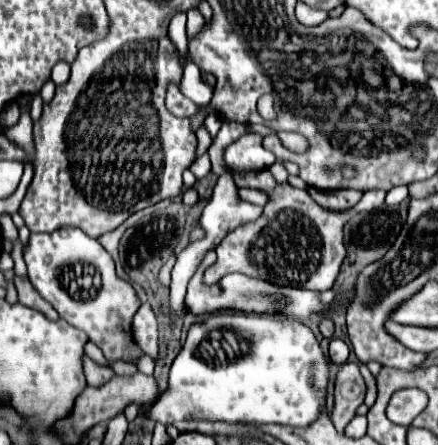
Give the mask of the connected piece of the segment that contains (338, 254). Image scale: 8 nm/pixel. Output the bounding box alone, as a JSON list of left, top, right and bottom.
[204,171,386,291]

